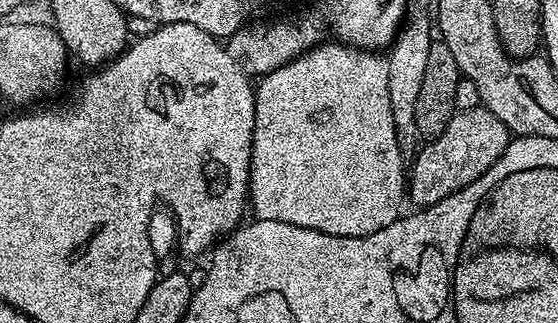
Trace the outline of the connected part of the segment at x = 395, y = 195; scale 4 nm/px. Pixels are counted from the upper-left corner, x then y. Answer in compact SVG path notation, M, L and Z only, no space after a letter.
M319 43L315 45L313 49L307 49L306 52L302 53L299 57L294 57L291 61L284 63L280 67L276 67L272 72L265 74L265 76L259 80L262 82L259 83L258 90L254 93L254 126L252 126L252 159L250 160L250 196L248 198L248 205L252 213L254 213L253 216L260 221L292 223L296 227L308 227L309 229L315 229L321 233L327 233L328 235L363 237L364 235L372 235L376 231L380 231L398 220L400 214L403 212L402 201L404 205L404 198L408 193L408 165L407 162L402 162L404 150L398 143L398 132L394 126L394 120L392 119L392 103L388 103L388 63L386 62L385 56L378 51L356 49L352 45L343 45L341 43L333 44L334 45L325 45L325 43Z

